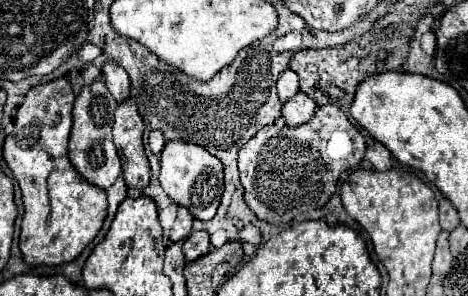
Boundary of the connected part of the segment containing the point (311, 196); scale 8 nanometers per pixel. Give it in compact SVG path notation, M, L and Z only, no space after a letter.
M325 104L315 110L315 116L297 128L279 128L277 124L261 128L239 152L239 174L245 188L245 204L253 214L273 226L291 224L297 216L323 208L335 192L337 180L343 172L357 168L365 156L365 138L357 126L349 122L345 112L335 104Z

